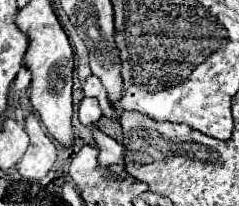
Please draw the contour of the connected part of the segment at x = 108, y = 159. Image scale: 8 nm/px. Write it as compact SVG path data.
M94 130L92 136L94 136L94 140L98 144L98 150L100 150L100 156L98 156L100 170L108 170L108 166L112 166L112 164L116 164L124 158L124 146L118 144L114 138L106 136L100 130Z

